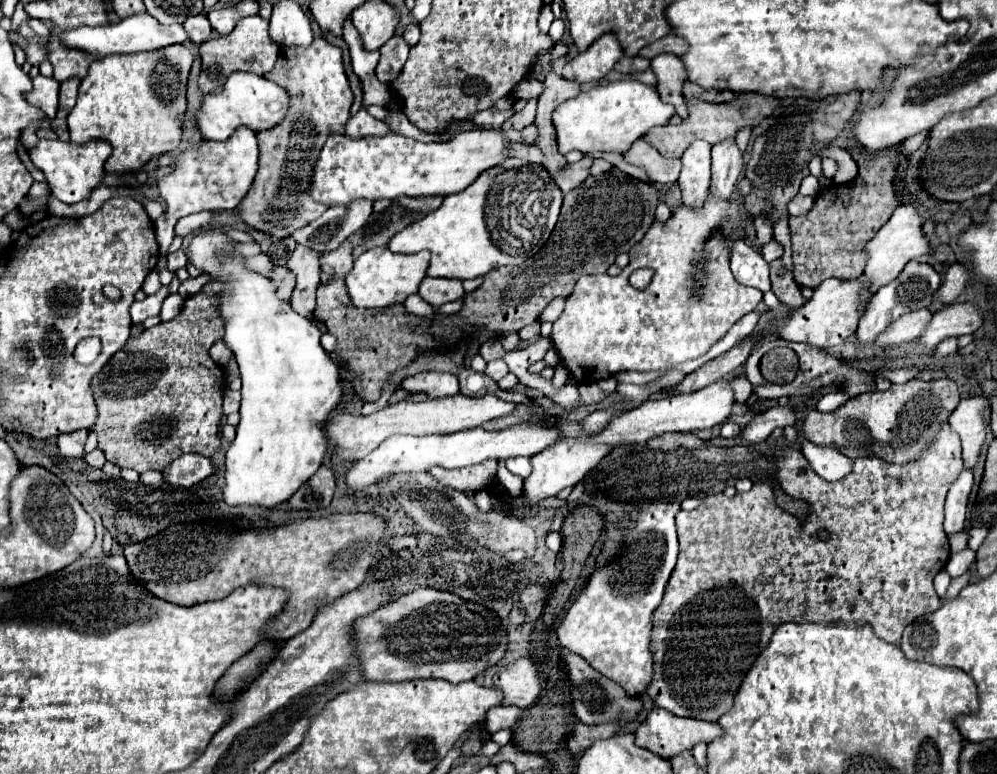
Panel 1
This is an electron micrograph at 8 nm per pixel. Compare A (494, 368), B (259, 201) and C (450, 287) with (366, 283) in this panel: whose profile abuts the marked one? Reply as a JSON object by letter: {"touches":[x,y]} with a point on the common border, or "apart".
{"A":"apart","B":"apart","C":{"touches":[420,282]}}

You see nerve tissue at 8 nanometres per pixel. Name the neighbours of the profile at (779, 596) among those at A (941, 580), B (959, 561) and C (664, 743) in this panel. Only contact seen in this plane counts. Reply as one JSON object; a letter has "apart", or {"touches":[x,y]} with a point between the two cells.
{"A":{"touches":[934,586]},"B":{"touches":[947,560]},"C":{"touches":[684,716]}}

